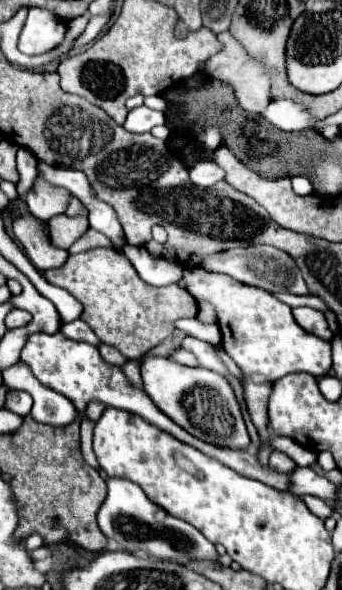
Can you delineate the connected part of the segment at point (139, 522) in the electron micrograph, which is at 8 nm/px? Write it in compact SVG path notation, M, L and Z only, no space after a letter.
M108 478L108 496L98 512L98 524L104 534L128 552L146 550L158 560L176 560L186 564L188 560L218 560L214 544L186 520L170 516L160 506L148 500L142 488L126 478Z

